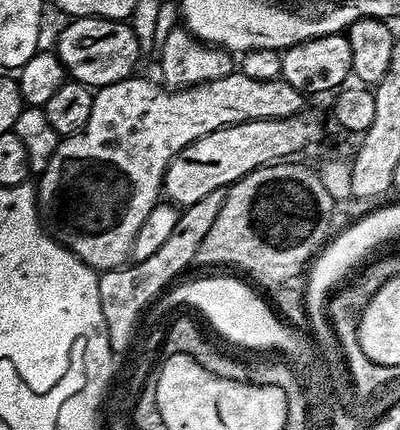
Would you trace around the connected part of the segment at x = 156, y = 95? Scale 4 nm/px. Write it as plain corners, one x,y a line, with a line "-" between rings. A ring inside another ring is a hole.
234,71
222,79
214,79
201,85
192,85
188,89
169,89
155,80
153,80
154,82
147,81
146,78
140,76
133,75
122,79
118,83
99,86
93,92
90,119
86,119
86,127
82,127
80,133
71,133
70,136
61,140
58,151
54,151
54,159
50,159
50,167
46,167
46,171
39,174
38,181
40,181
40,185
37,184
35,186
36,206
40,209
40,219
44,222
48,232
67,247
70,252
78,255
78,259
82,259
82,263
86,263
91,269
97,271
121,268
131,258
132,248
134,247
134,235
138,235
138,230
142,227
142,222
146,220
146,215
150,215
152,208
161,200
164,176
170,167
170,163
183,149
190,147
190,143
194,143
198,139
218,131
222,127
230,127
231,125
246,123
247,121
257,121
258,119
286,119
287,117
295,117
297,113
305,108
305,94
300,93
294,87
290,87
290,83
286,83
283,79
250,79
250,75

